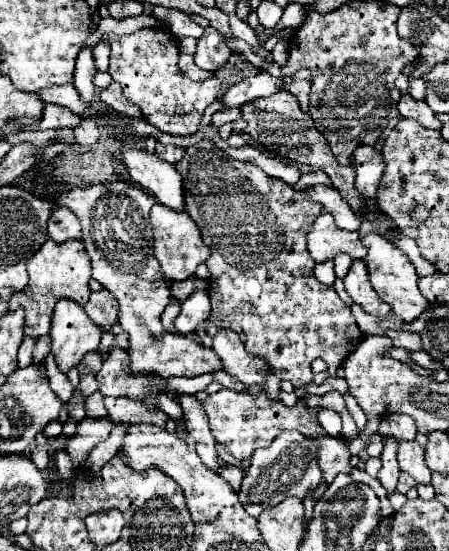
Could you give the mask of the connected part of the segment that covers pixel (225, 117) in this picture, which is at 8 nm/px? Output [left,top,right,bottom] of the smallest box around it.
[212,107,242,127]

